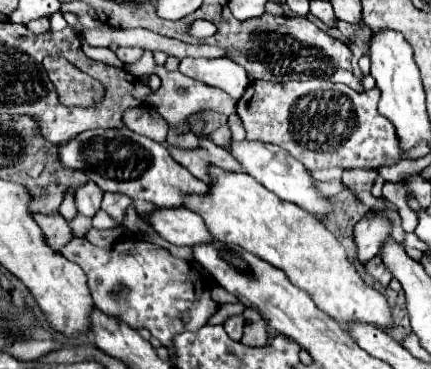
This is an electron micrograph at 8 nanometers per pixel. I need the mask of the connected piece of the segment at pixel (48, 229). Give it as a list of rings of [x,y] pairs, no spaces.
[[[38,213],[38,215],[34,215],[34,219],[42,227],[50,247],[54,247],[56,251],[66,247],[74,239],[74,233],[72,233],[68,221],[60,213],[58,215],[40,215]]]

